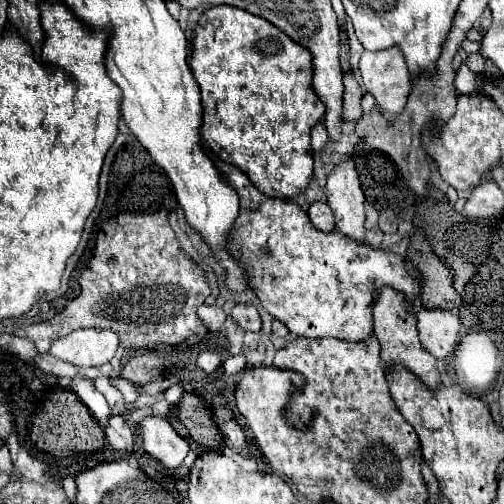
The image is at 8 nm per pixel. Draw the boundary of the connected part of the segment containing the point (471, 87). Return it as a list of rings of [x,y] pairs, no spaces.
[[[461,65],[461,69],[457,71],[457,77],[455,77],[455,89],[459,93],[483,93],[485,81],[487,79],[483,75],[477,75],[467,65]]]

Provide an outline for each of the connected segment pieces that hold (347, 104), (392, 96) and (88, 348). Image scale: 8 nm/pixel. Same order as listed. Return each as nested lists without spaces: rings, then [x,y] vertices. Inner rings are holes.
[[[353,73],[343,77],[345,83],[345,93],[343,93],[343,119],[345,121],[359,121],[361,119],[361,97],[363,97],[363,89],[359,87],[359,83],[355,81]]]
[[[399,49],[365,51],[359,61],[365,89],[375,97],[377,105],[387,113],[403,111],[411,91],[409,69]]]
[[[77,329],[73,333],[69,333],[67,337],[61,337],[61,339],[55,339],[51,343],[51,349],[49,353],[61,361],[67,361],[71,365],[77,365],[77,367],[97,367],[97,365],[103,365],[107,363],[113,355],[115,355],[115,349],[119,345],[119,337],[113,333],[113,331],[107,331],[107,329]]]

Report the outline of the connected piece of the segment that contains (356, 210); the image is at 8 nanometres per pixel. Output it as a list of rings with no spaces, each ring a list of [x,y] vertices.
[[[353,159],[341,163],[329,177],[327,203],[335,215],[335,231],[345,235],[347,239],[365,243],[365,195],[361,191]]]

